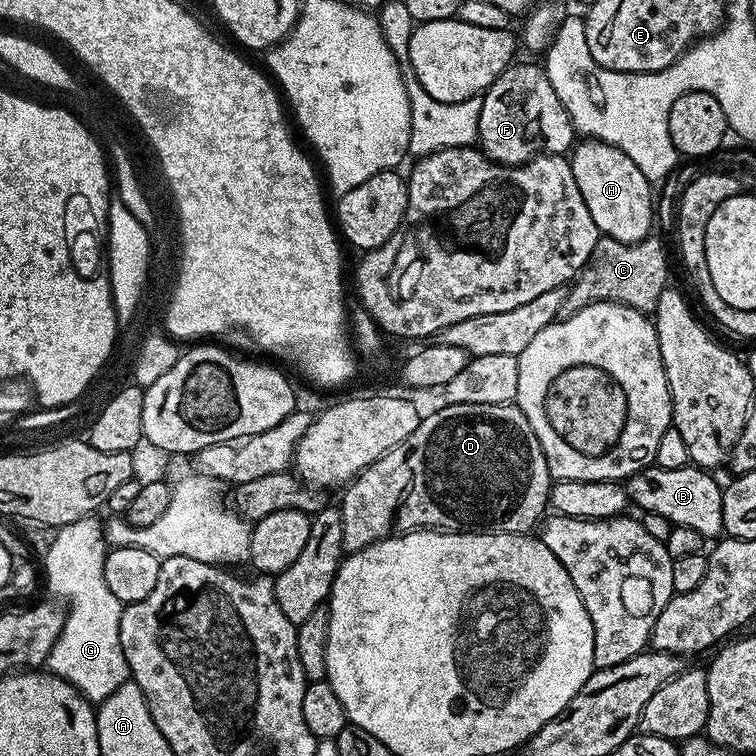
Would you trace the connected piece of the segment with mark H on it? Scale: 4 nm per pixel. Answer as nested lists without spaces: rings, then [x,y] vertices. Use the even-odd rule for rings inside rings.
[[[584,138],[576,149],[571,149],[570,163],[574,182],[578,182],[578,190],[582,194],[582,202],[586,202],[586,210],[590,210],[590,218],[594,218],[594,226],[605,236],[618,242],[636,244],[645,240],[653,231],[652,228],[652,188],[653,185],[634,166],[634,158],[630,158],[618,146],[610,146],[601,140]]]

